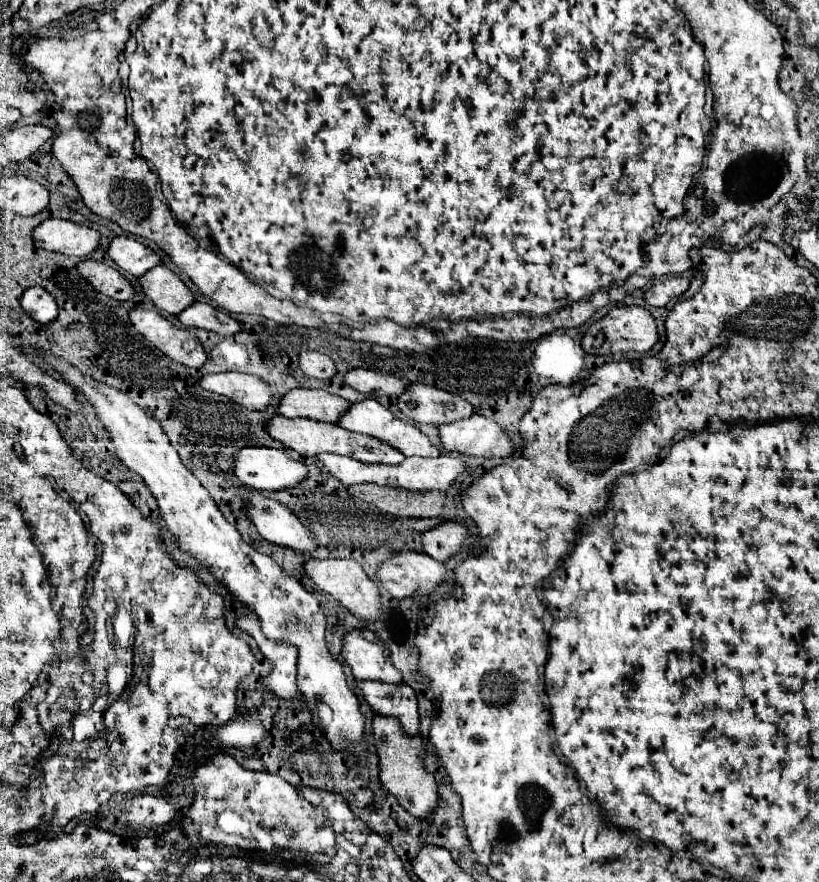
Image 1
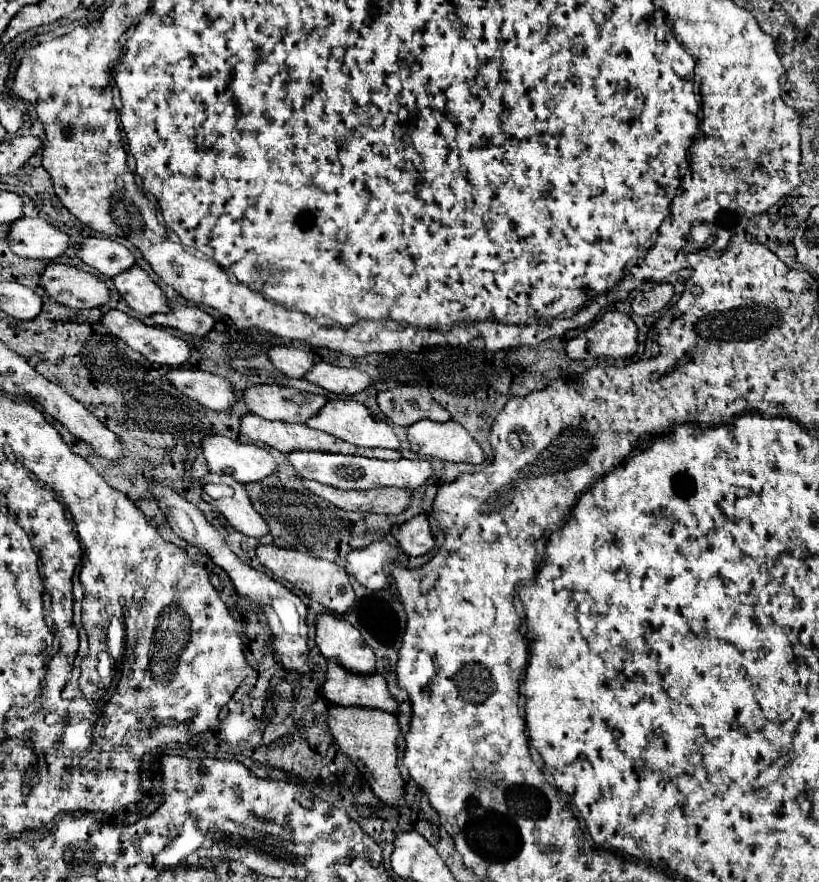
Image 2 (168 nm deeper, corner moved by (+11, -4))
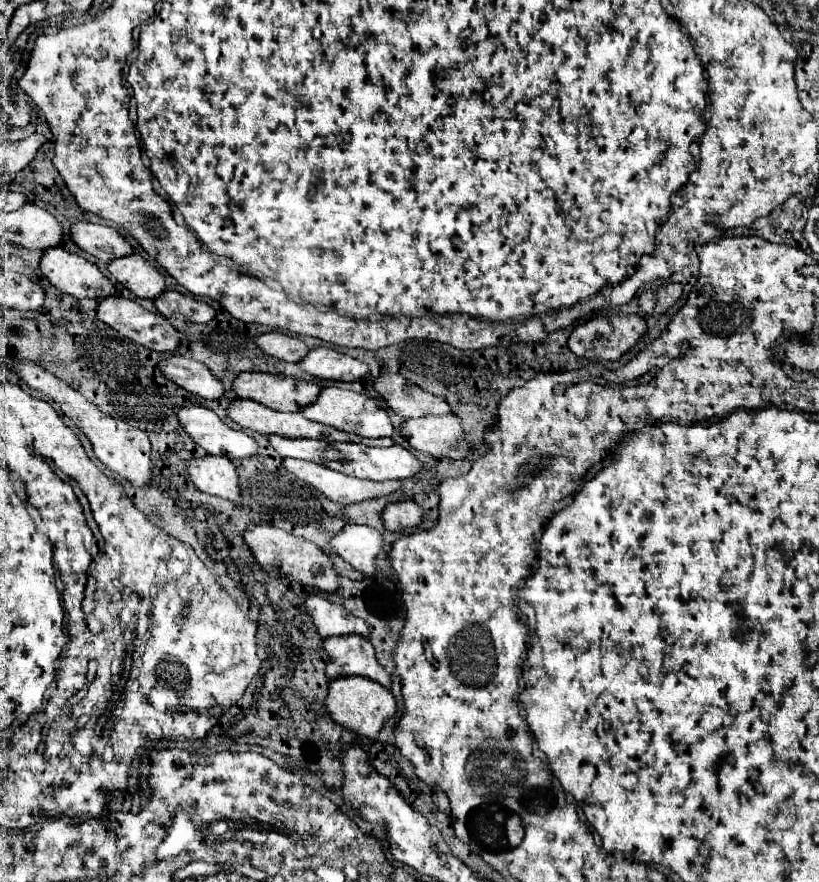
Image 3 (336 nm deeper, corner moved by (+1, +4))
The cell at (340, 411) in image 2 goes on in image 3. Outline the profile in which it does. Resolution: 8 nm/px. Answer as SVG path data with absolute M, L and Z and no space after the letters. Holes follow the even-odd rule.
M336 386L322 388L316 402L302 408L300 414L304 414L312 422L334 426L334 428L340 428L344 432L352 432L352 434L366 436L366 438L384 438L384 436L392 436L392 432L394 432L386 410L380 408L376 404L376 400L372 400L366 394L358 394L358 392L352 392L352 390L342 390L342 388L336 388Z

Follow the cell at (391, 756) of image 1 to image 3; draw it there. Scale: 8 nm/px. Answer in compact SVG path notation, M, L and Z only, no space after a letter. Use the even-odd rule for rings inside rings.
M334 678L328 684L328 696L324 708L336 724L350 728L354 734L366 738L376 738L384 722L396 714L396 702L392 692L384 690L384 686L372 682L370 678Z

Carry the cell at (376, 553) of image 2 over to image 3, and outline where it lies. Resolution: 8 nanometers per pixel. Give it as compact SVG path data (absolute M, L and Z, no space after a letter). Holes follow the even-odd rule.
M346 524L330 538L330 546L344 562L358 572L372 576L376 572L374 558L382 550L382 536L376 528L364 524Z

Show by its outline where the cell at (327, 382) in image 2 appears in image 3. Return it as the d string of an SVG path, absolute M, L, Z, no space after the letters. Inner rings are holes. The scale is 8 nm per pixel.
M318 346L312 348L304 360L298 362L298 366L316 376L316 378L324 378L324 380L342 380L342 382L354 382L360 380L368 374L368 366L352 356L340 354L332 348L326 346Z

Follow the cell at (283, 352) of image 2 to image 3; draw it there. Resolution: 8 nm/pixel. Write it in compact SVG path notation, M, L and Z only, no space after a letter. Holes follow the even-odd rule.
M266 332L266 334L258 334L254 338L254 344L266 352L268 356L274 356L278 360L284 362L300 362L306 354L308 354L308 346L290 334L284 332Z

